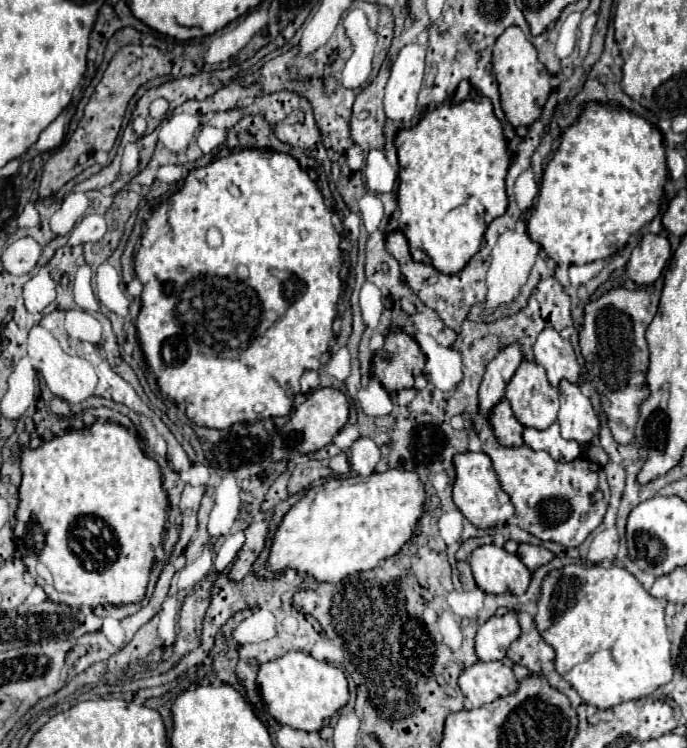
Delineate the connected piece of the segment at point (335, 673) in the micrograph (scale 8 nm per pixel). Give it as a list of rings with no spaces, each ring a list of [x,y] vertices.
[[[291,651],[277,661],[261,665],[257,685],[269,715],[275,717],[281,725],[289,725],[301,731],[321,731],[349,701],[349,687],[343,671],[301,651]]]

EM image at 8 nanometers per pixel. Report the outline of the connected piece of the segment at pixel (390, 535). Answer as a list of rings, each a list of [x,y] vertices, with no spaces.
[[[389,469],[385,473],[371,473],[367,477],[337,477],[329,479],[323,485],[317,485],[307,491],[307,495],[297,501],[289,513],[283,517],[281,525],[275,531],[271,553],[269,553],[269,569],[271,571],[287,571],[295,569],[301,573],[313,575],[317,581],[341,581],[347,575],[367,571],[379,565],[401,551],[401,547],[415,537],[417,521],[425,513],[425,483],[419,479],[415,471],[405,469]]]

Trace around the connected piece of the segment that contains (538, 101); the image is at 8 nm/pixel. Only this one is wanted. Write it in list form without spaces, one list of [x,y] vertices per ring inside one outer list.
[[[519,27],[507,29],[495,43],[493,49],[493,75],[499,81],[501,105],[505,111],[507,121],[513,127],[531,127],[539,117],[541,109],[547,103],[551,89],[551,75],[547,73],[545,65],[537,59],[537,49],[525,37]]]

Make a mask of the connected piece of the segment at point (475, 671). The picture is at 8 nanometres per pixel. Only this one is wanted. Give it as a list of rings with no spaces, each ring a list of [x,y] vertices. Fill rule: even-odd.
[[[479,661],[463,671],[463,675],[459,677],[459,687],[473,707],[481,707],[493,703],[499,697],[517,693],[519,681],[513,675],[513,669],[505,663]]]

